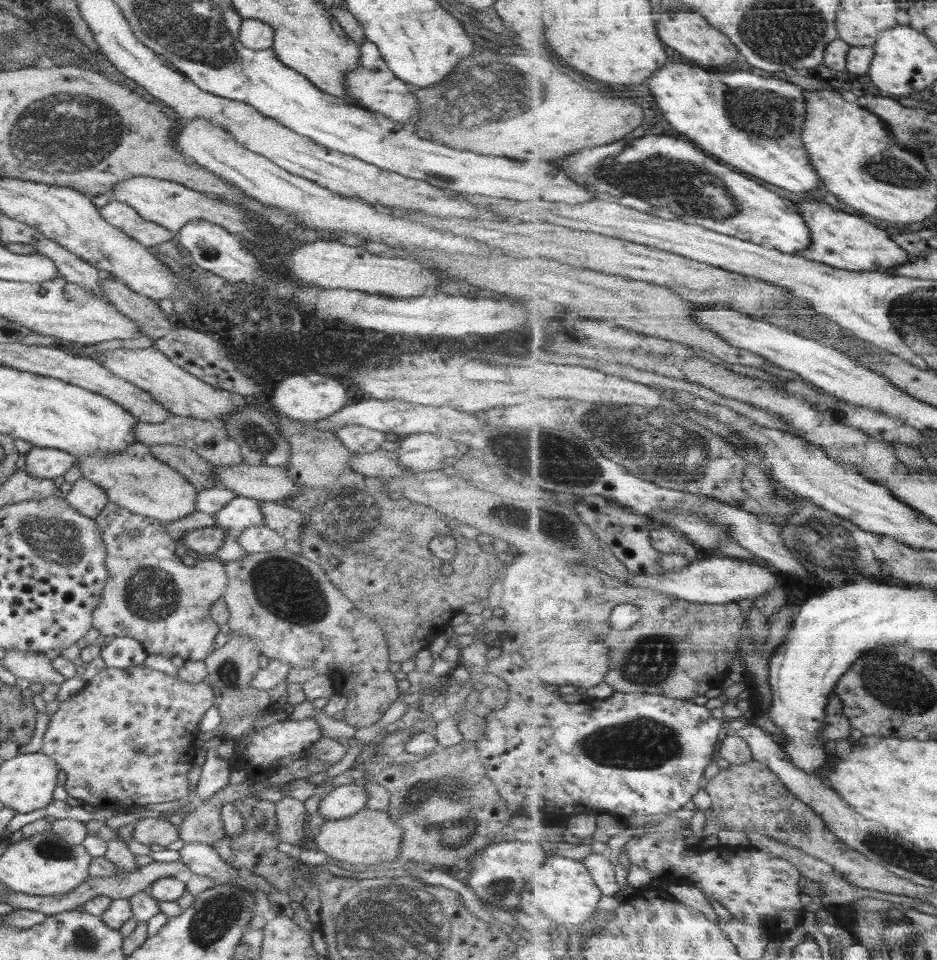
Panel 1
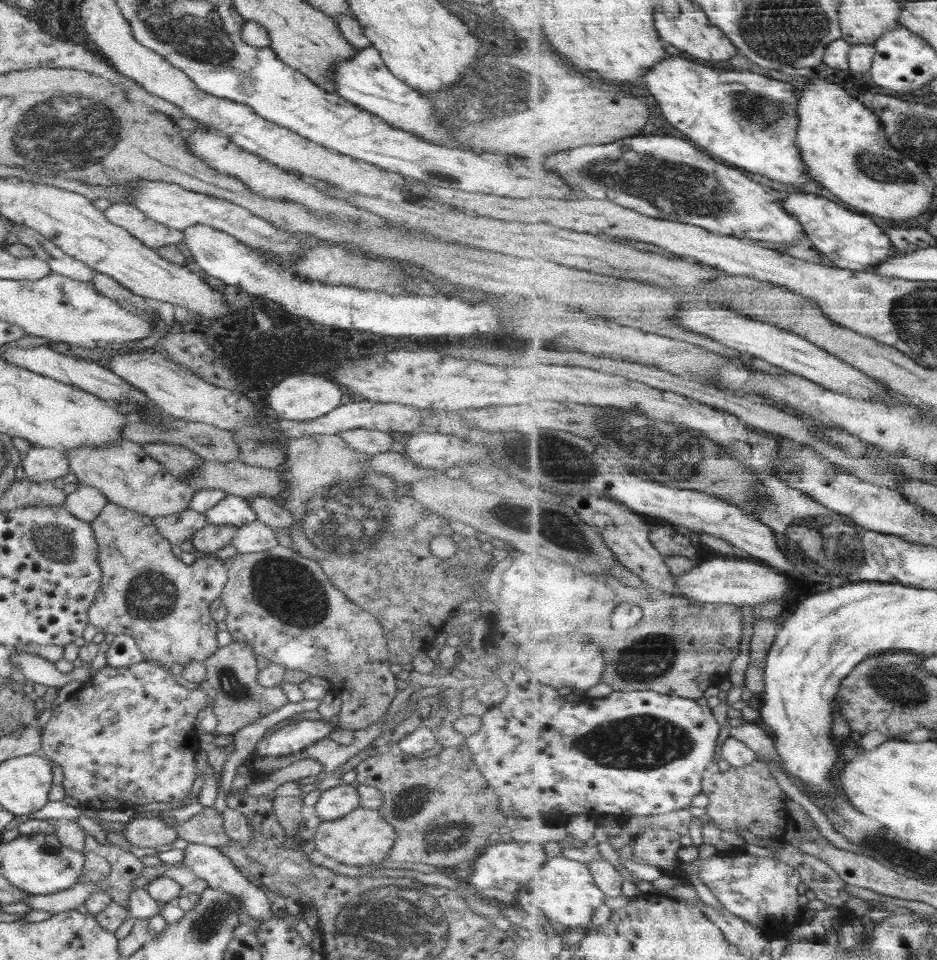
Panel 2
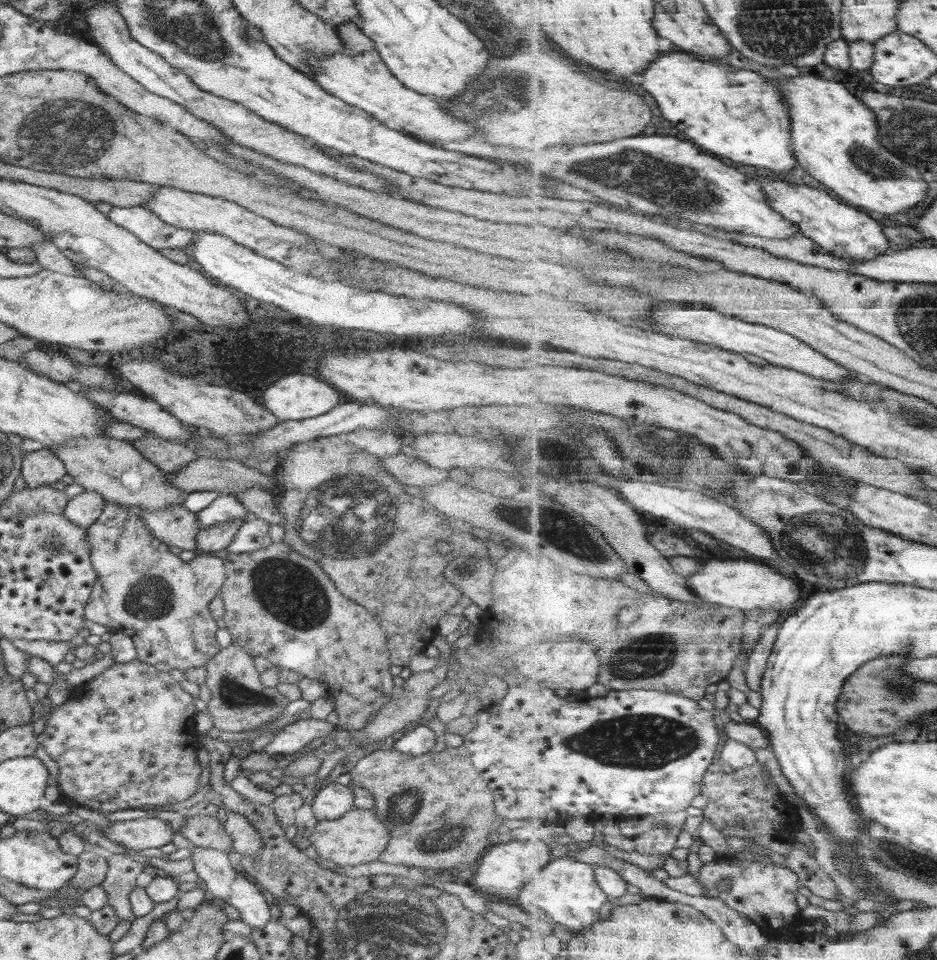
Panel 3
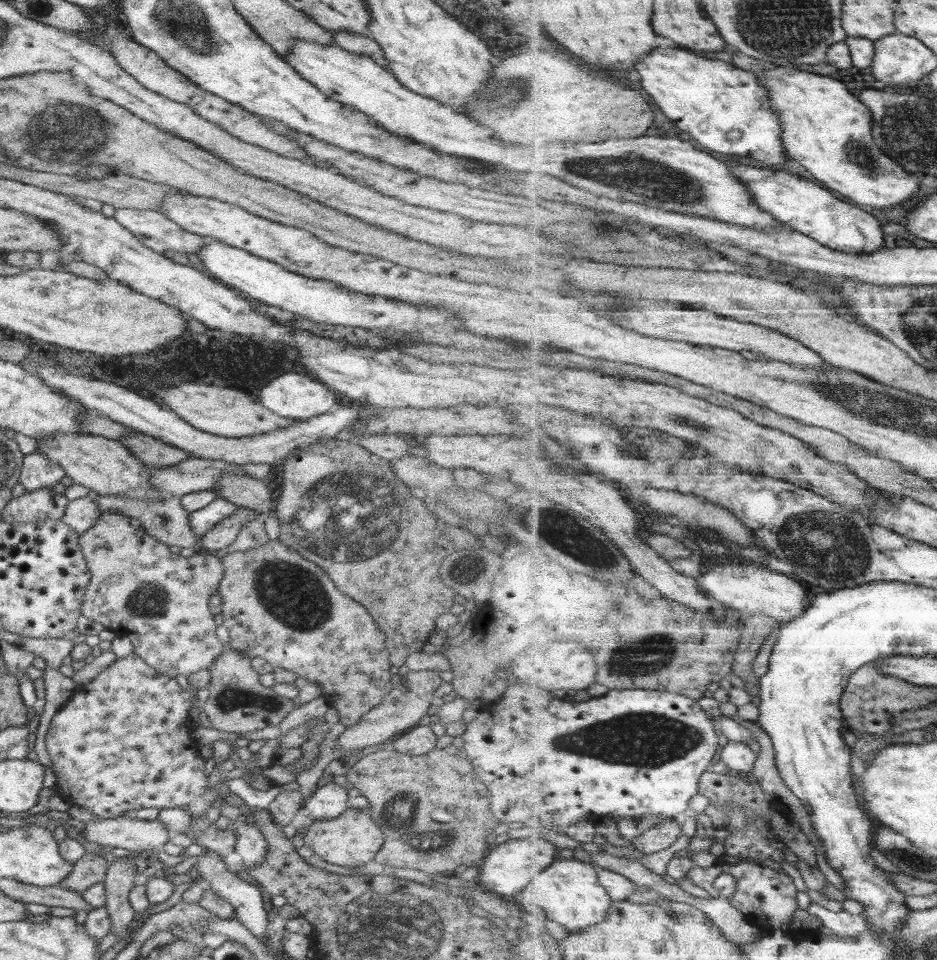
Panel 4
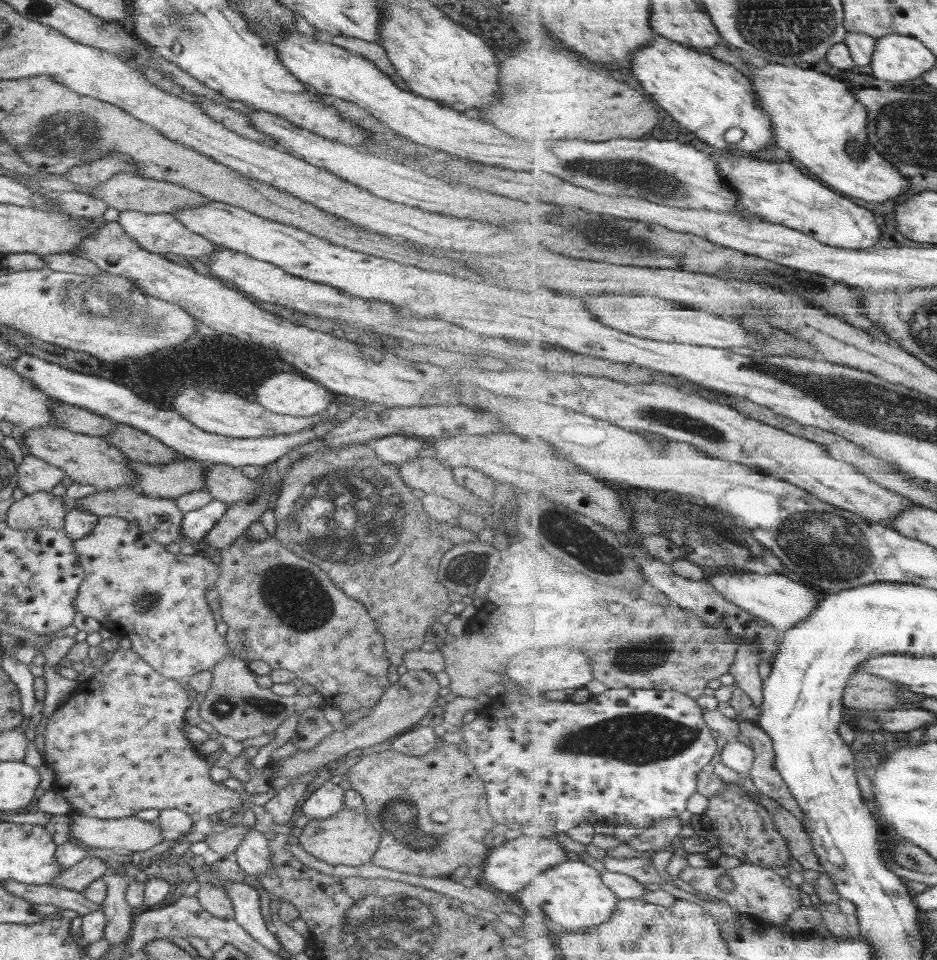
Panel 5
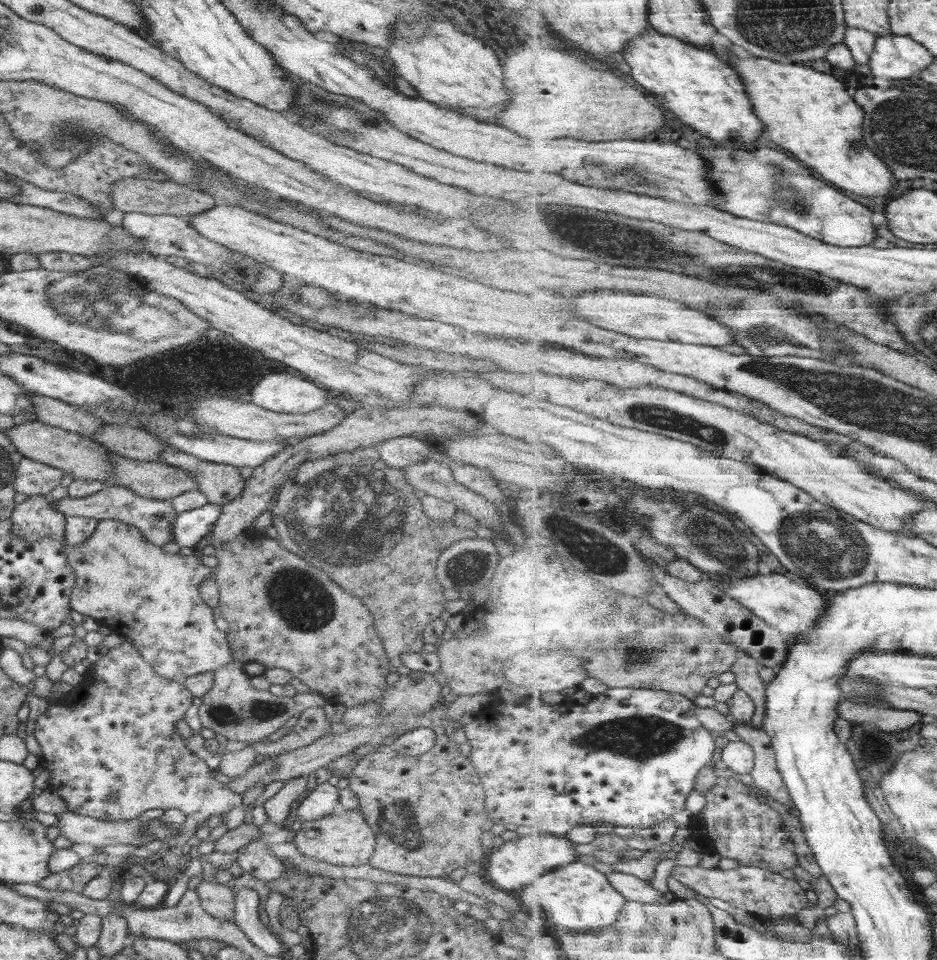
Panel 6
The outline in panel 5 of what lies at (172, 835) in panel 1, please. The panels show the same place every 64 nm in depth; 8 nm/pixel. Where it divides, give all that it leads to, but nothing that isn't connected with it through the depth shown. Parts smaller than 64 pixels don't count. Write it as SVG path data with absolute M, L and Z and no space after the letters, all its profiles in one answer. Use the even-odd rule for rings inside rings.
M77 816L72 818L70 827L70 835L81 840L88 846L96 847L97 849L105 850L109 855L113 848L123 848L133 852L144 852L157 844L160 844L164 839L164 833L158 820L153 822L144 822L137 817L127 817L124 819L98 819L88 816Z

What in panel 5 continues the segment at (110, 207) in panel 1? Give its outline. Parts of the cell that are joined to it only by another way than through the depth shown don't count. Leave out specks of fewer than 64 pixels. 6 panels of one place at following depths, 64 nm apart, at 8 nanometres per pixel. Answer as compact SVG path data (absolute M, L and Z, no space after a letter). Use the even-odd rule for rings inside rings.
M133 210L119 211L120 226L129 234L142 248L154 254L166 255L169 252L181 254L186 258L196 258L208 263L217 250L217 245L207 238L190 232L173 214L152 213L144 214Z

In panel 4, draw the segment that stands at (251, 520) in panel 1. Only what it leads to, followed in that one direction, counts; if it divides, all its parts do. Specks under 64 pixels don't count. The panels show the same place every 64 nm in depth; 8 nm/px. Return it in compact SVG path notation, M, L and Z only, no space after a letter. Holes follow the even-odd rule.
M218 496L204 508L189 512L189 526L195 536L200 538L214 524L220 522L224 517L234 514L238 507L238 505Z

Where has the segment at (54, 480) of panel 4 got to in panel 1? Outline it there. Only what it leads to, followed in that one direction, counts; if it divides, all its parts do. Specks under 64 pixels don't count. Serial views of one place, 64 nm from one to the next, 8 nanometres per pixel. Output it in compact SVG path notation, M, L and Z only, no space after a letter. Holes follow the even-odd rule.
M33 446L25 455L25 471L40 479L58 478L66 474L77 461L77 455L55 448Z

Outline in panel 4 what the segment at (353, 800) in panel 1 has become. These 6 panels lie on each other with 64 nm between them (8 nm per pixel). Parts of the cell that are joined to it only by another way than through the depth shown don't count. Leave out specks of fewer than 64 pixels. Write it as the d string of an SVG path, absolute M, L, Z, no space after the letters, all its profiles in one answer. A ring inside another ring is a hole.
M334 782L322 786L320 790L315 789L309 796L305 806L314 820L334 820L351 808L348 791Z

